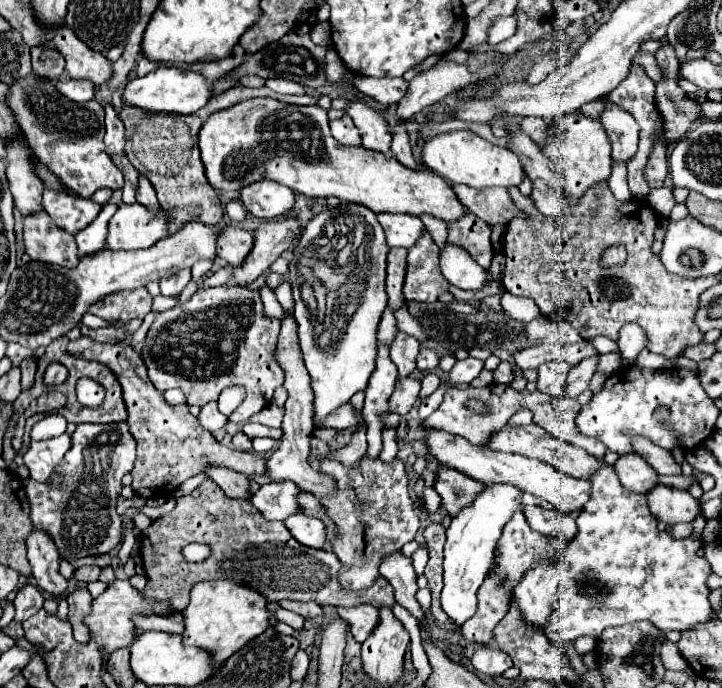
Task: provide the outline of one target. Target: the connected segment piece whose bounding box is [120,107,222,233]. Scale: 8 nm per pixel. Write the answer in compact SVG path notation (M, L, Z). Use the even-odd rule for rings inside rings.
M124 107L120 119L126 127L126 155L130 163L150 179L160 205L172 211L170 233L178 231L188 221L202 221L208 225L220 223L222 205L216 205L220 203L220 197L206 179L204 163L198 151L198 129L202 121L194 115L158 115L136 111L134 107Z

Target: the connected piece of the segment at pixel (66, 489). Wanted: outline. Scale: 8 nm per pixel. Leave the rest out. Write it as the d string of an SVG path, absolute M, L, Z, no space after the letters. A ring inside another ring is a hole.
M122 423L78 425L66 459L48 483L28 479L26 495L30 517L38 529L58 529L58 549L62 559L110 553L122 535L122 517L116 513L116 499L122 489L124 473L132 471L136 441ZM44 503L60 503L44 507Z

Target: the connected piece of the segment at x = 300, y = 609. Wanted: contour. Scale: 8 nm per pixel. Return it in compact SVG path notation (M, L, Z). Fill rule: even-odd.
M284 601L282 603L284 609L290 609L294 613L300 613L304 619L312 619L322 615L322 607L316 603L298 603L298 601Z

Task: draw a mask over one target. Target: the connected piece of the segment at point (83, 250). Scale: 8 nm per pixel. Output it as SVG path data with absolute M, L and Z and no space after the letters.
M106 203L102 207L102 211L98 213L98 217L94 219L94 223L90 223L82 231L74 233L74 239L76 239L80 255L92 255L92 253L98 253L98 251L106 249L108 221L114 215L114 211L116 211L116 205L114 203Z

